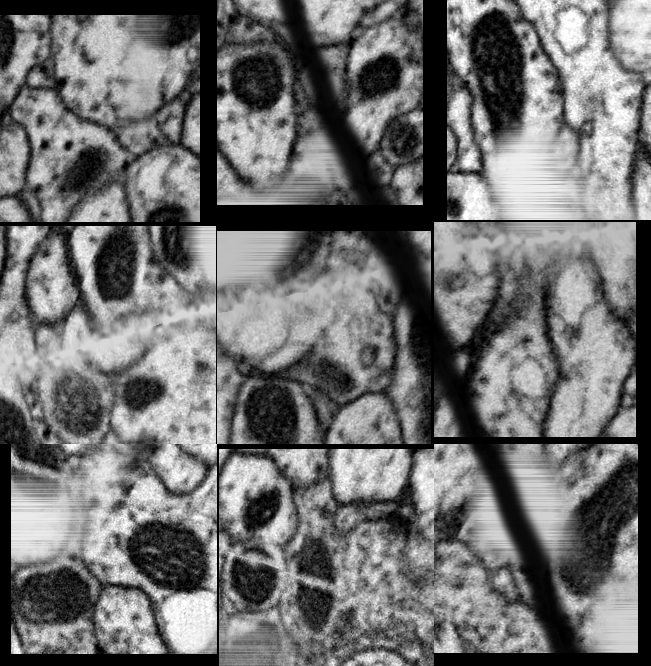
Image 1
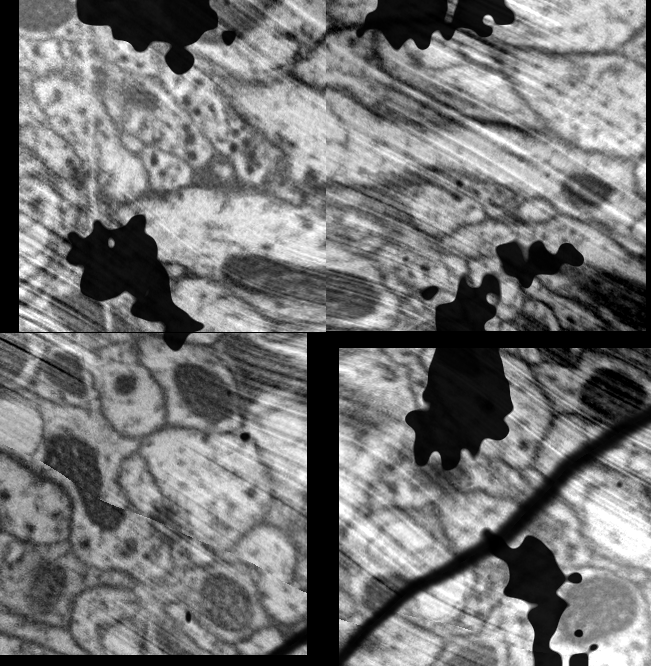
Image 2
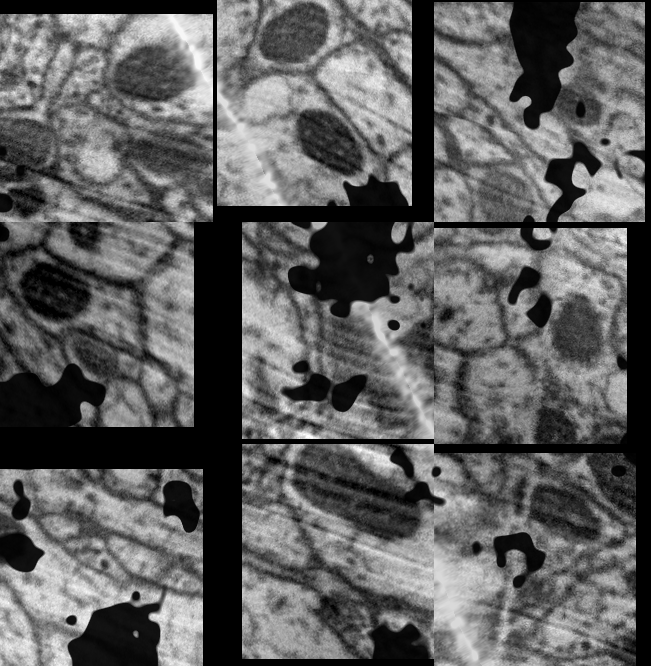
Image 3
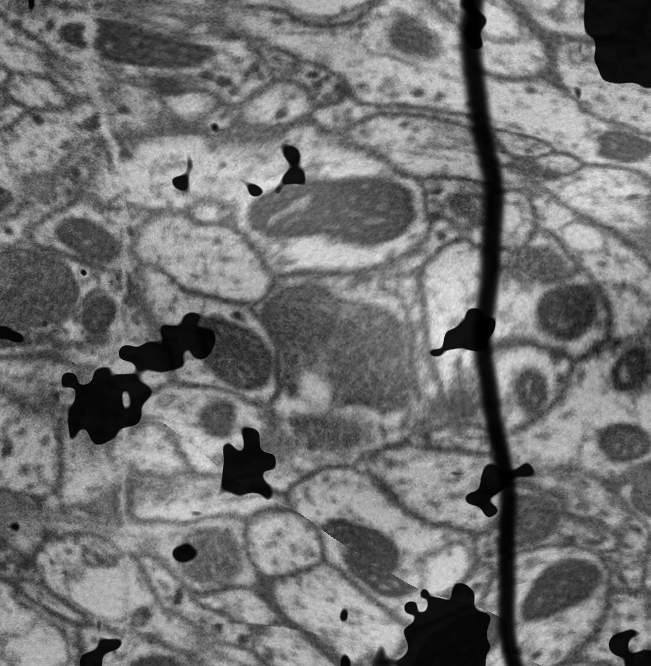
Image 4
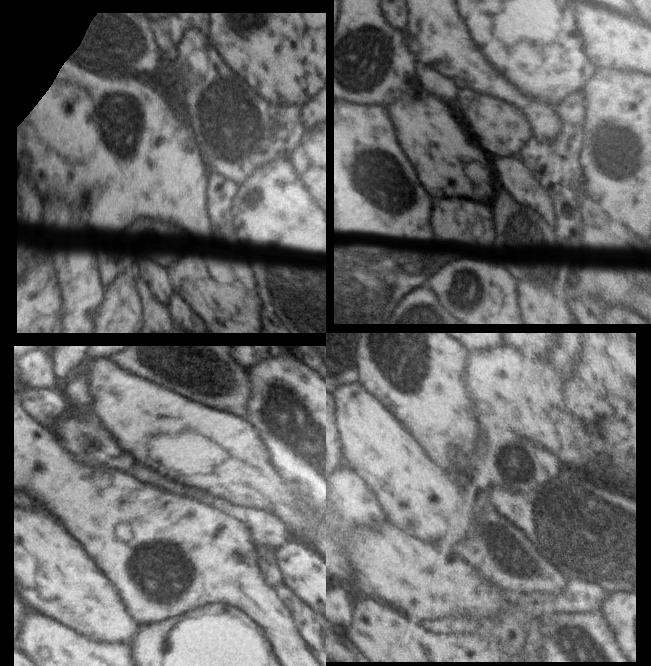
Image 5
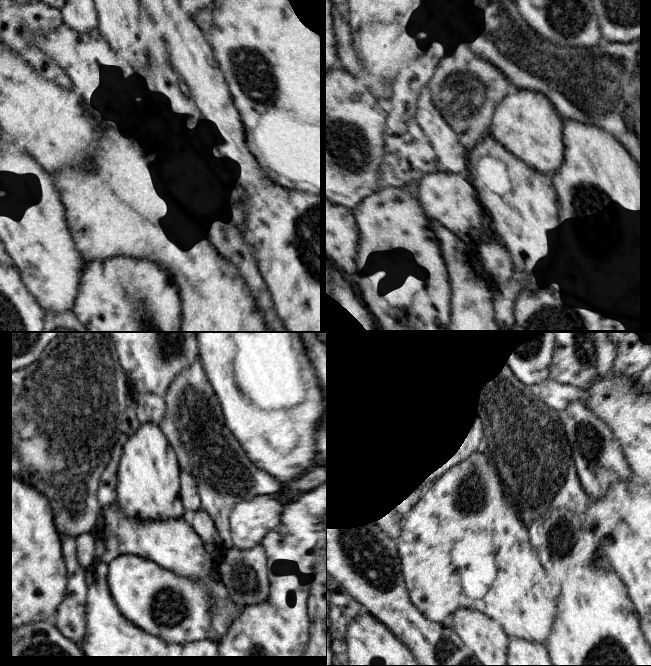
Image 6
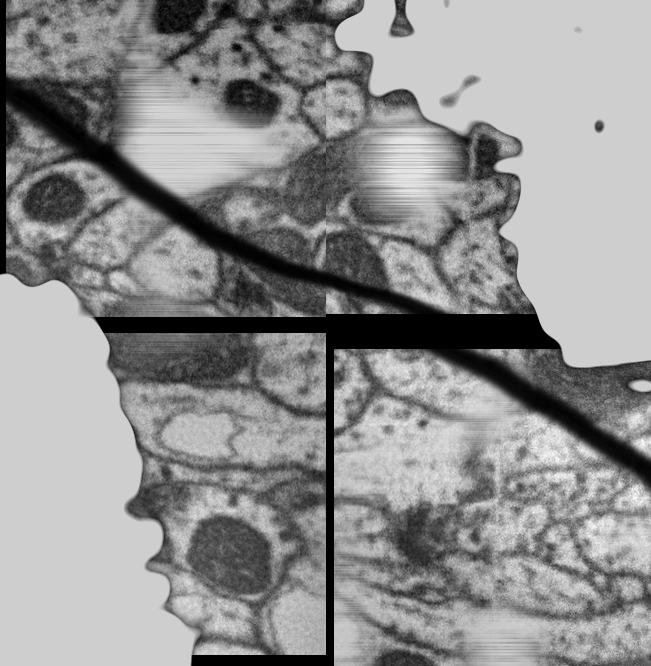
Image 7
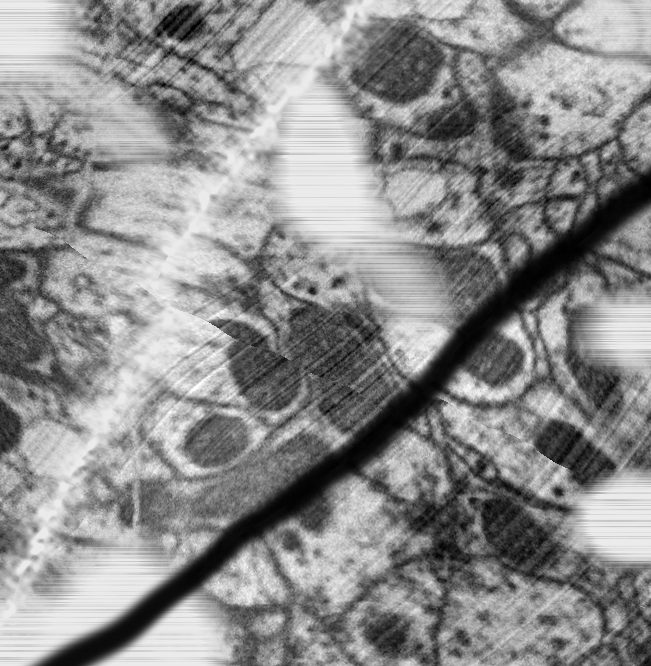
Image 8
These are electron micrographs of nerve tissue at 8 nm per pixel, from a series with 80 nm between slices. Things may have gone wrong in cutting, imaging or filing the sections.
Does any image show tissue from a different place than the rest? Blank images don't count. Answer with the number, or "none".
none

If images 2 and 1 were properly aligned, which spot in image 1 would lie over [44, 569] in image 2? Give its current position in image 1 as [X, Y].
[70, 598]

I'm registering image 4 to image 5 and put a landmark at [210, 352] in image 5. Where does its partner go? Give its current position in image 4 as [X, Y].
[463, 223]

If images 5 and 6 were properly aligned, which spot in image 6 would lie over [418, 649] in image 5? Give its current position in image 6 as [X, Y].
[83, 63]

